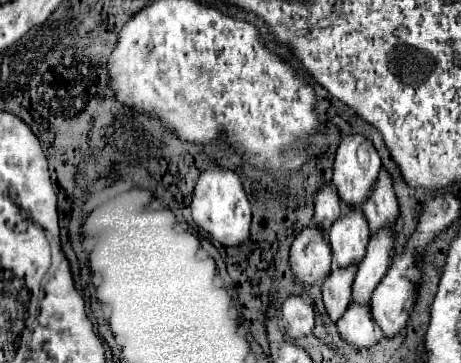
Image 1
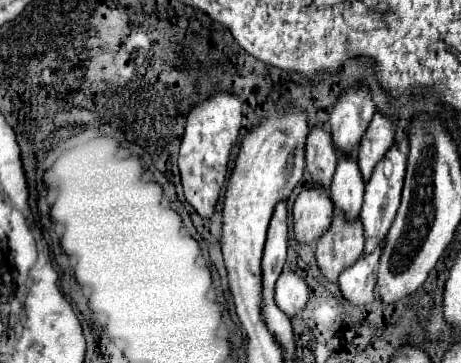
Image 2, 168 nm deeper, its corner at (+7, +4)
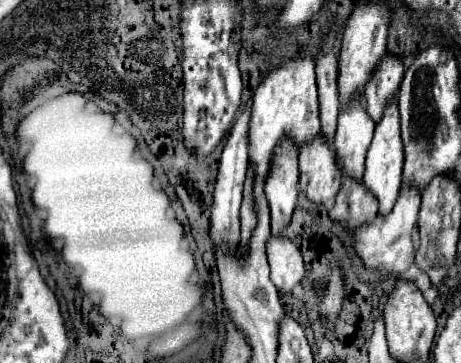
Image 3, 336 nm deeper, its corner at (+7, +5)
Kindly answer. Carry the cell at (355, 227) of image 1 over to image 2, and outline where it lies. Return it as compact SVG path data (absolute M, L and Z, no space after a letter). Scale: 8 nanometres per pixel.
M339 158L333 182L331 182L331 202L337 212L345 214L347 222L355 222L361 212L365 182L361 178L355 158Z

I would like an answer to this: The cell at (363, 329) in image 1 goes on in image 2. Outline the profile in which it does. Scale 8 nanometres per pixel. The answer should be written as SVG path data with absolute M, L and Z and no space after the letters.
M377 248L367 256L361 256L351 268L341 272L339 290L351 306L361 308L375 300L375 272L379 256L381 248Z

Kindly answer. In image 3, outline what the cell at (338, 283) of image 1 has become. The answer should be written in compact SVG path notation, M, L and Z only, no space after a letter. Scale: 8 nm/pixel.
M345 177L343 185L335 197L335 205L329 211L329 217L357 229L365 221L371 221L377 215L377 199L365 189L363 179Z

